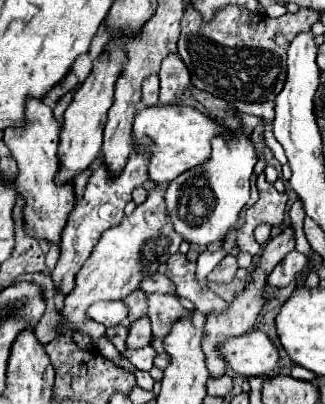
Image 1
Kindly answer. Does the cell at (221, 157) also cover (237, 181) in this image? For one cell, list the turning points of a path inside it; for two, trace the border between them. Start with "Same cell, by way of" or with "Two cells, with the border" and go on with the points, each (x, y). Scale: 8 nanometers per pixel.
Same cell, by way of (225, 170)

